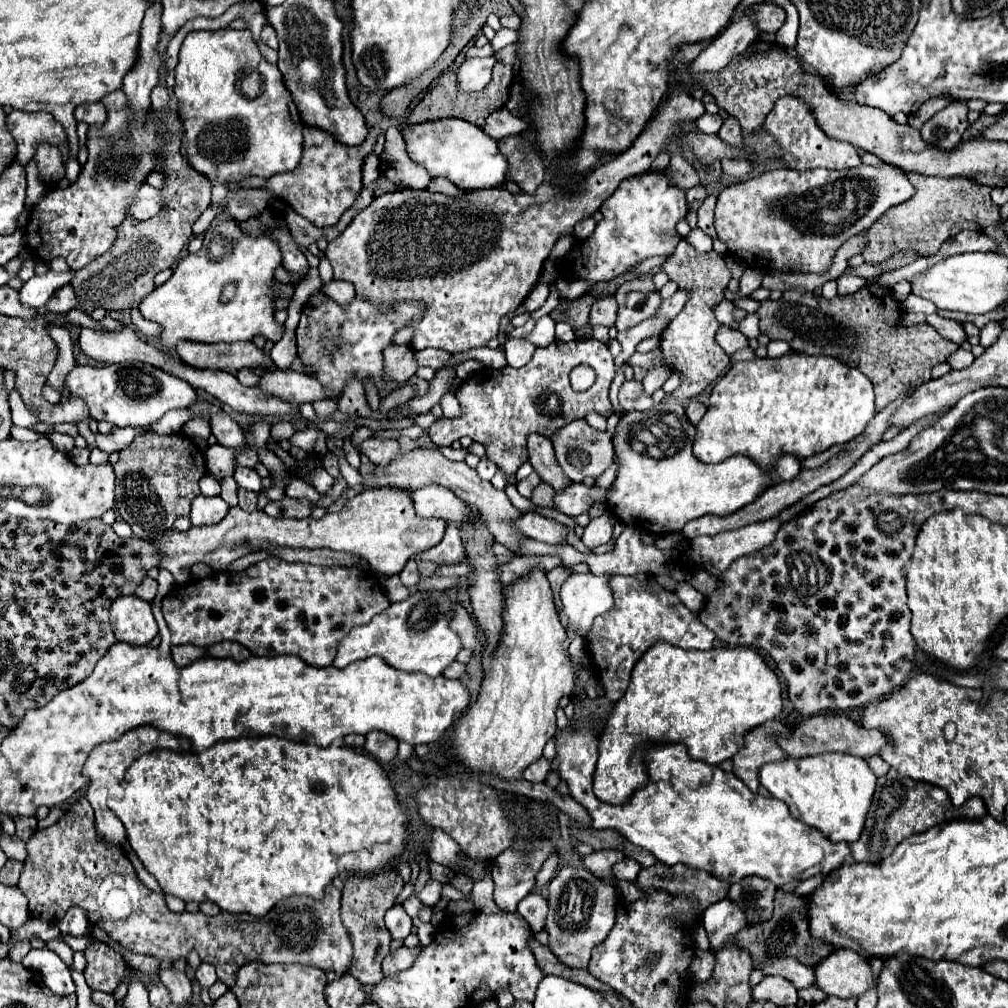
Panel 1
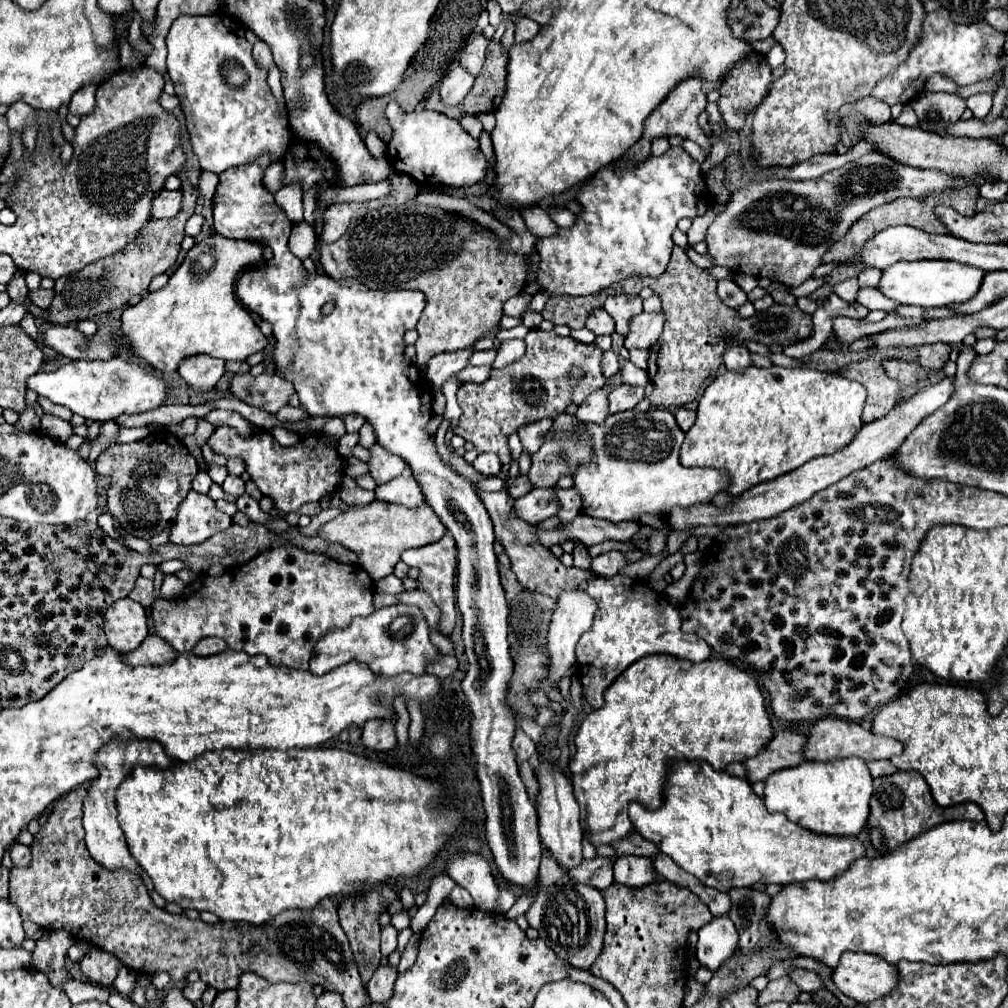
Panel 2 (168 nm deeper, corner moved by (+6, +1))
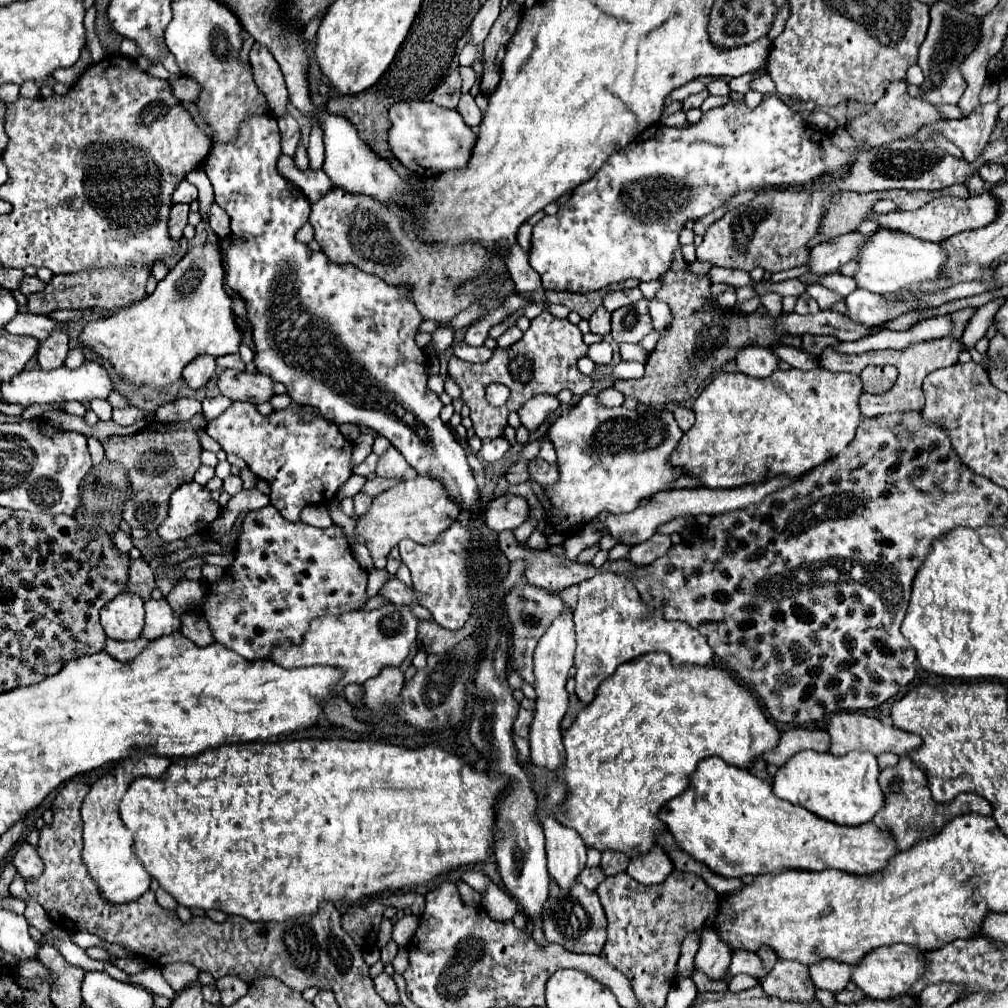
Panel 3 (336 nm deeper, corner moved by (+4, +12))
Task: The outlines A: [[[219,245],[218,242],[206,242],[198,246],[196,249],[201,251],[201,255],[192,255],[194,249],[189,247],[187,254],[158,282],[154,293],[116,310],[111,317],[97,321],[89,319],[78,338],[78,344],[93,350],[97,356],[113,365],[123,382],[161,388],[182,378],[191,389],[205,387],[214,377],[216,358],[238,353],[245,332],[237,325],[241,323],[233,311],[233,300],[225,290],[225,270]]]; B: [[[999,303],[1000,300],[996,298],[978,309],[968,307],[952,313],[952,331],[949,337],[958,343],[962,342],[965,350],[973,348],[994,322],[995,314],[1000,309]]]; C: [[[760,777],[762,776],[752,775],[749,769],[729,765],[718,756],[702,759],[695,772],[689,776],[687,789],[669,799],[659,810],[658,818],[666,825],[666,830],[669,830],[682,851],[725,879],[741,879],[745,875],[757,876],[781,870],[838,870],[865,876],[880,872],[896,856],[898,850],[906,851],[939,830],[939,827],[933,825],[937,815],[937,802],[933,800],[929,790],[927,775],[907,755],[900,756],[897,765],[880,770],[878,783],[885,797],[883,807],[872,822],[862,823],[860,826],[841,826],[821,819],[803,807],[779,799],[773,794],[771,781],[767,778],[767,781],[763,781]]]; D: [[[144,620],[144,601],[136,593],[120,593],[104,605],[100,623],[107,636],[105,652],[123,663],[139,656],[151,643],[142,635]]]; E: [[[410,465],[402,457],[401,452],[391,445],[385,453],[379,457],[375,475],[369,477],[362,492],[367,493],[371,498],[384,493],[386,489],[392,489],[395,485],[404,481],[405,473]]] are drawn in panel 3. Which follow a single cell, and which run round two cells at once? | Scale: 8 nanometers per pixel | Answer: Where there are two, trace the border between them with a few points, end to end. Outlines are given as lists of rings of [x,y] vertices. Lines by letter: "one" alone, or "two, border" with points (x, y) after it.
A: two, border (215, 358), (205, 353), (198, 355), (182, 369), (182, 377)
B: two, border (976, 309), (964, 325), (961, 335), (962, 341)
C: two, border (872, 822), (888, 834), (898, 849)
D: two, border (141, 635), (131, 640), (107, 638)
E: two, border (375, 475), (389, 477), (402, 478)

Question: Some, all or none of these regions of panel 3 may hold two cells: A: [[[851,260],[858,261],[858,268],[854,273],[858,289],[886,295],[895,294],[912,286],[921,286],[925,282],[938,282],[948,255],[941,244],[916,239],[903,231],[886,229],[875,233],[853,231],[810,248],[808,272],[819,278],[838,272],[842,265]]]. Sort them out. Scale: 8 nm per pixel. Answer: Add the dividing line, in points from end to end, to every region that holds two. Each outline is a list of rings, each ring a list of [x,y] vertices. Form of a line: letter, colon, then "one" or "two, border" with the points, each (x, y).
A: two, border (874, 233), (857, 252), (856, 259)

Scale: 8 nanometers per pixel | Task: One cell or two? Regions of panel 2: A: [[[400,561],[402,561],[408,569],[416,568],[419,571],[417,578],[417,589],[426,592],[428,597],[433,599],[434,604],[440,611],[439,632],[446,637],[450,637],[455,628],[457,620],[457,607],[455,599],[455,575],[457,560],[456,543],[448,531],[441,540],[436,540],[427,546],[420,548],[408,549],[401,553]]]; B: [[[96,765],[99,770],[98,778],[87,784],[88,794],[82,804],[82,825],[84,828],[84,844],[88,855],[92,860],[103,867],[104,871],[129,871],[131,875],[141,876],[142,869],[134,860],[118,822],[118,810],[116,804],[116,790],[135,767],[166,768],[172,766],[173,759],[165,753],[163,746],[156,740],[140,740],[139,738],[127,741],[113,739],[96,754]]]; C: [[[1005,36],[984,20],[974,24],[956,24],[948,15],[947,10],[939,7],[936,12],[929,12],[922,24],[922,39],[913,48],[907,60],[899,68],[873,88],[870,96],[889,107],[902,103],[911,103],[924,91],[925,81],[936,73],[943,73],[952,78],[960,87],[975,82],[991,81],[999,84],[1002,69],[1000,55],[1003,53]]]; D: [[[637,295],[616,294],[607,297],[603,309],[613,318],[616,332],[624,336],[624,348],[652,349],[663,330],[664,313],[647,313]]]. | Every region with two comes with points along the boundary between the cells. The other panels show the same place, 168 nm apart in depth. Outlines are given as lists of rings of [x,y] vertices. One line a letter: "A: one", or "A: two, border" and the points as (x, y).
A: one
B: one
C: one
D: two, border (644, 311), (634, 315), (627, 322), (627, 332), (624, 336)

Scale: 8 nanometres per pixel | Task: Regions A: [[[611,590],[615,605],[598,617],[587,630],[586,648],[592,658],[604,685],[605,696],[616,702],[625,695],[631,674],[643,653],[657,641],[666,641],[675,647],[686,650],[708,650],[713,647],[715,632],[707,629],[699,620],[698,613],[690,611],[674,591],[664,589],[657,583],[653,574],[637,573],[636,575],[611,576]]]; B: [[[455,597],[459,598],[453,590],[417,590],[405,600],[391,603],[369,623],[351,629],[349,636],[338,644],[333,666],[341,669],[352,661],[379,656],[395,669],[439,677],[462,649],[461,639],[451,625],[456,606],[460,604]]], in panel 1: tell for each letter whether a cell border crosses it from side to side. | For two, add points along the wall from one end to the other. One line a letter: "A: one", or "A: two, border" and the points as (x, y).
A: one
B: one

